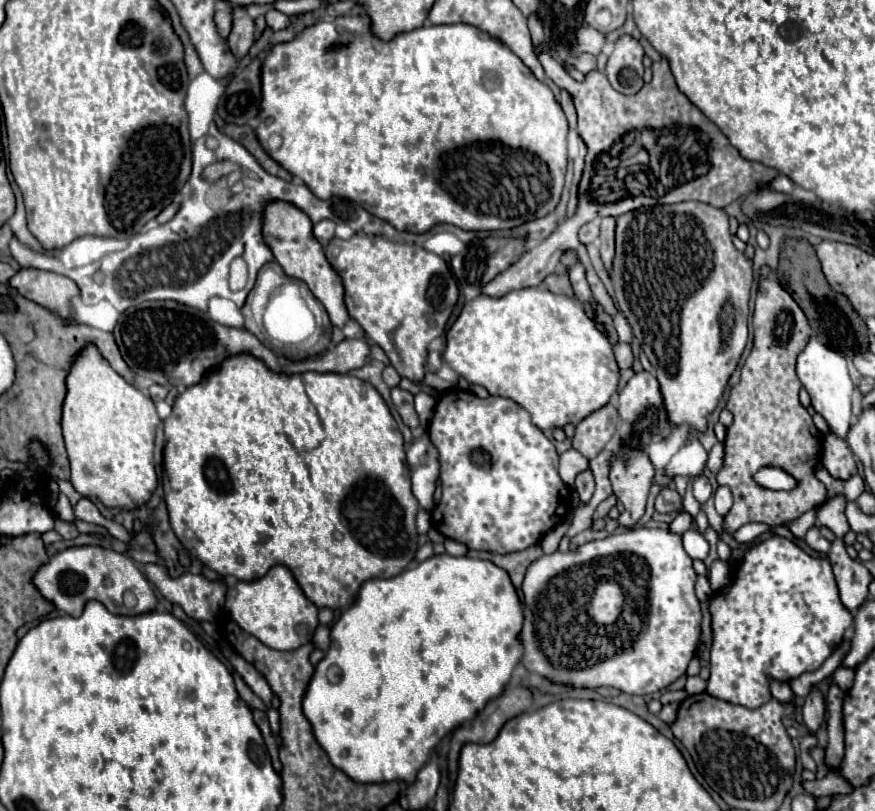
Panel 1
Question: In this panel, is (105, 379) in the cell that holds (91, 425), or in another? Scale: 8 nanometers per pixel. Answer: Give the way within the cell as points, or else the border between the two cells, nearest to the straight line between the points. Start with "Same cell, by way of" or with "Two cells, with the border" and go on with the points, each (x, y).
Same cell, by way of (105, 409)

